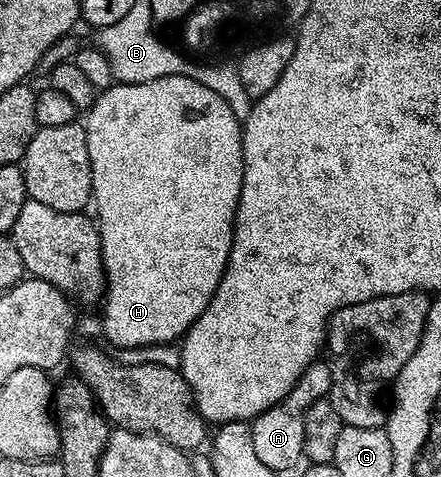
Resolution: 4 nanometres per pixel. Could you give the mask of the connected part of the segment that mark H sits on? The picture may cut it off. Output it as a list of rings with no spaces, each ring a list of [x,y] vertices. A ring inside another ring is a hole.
[[[169,75],[145,83],[125,85],[116,83],[96,96],[94,105],[86,114],[85,128],[91,160],[91,195],[94,208],[99,208],[97,228],[103,248],[103,272],[105,274],[105,302],[107,318],[103,321],[103,333],[115,345],[131,349],[134,345],[166,345],[175,343],[187,332],[187,328],[203,314],[211,302],[215,289],[223,278],[231,243],[235,240],[235,212],[239,210],[239,196],[243,186],[243,127],[241,119],[233,115],[229,103],[217,91],[205,87],[192,77]]]

